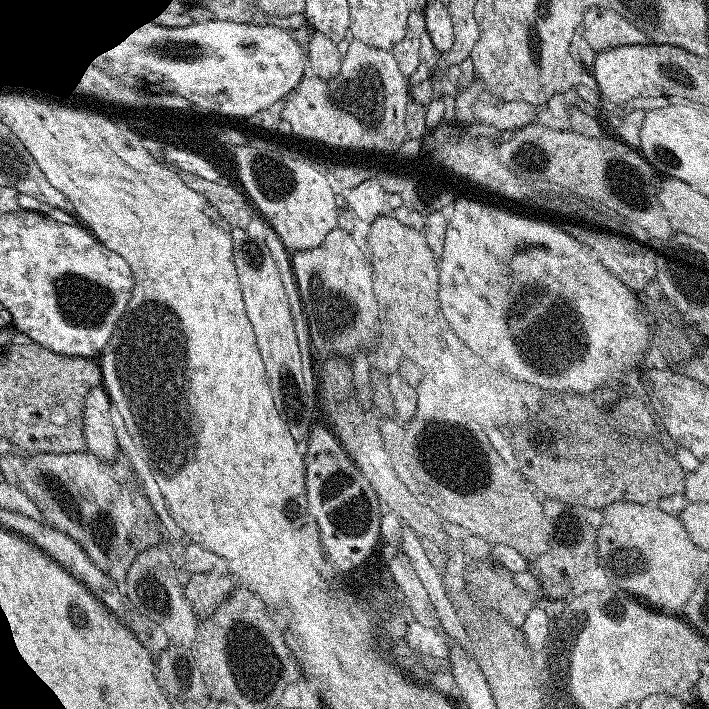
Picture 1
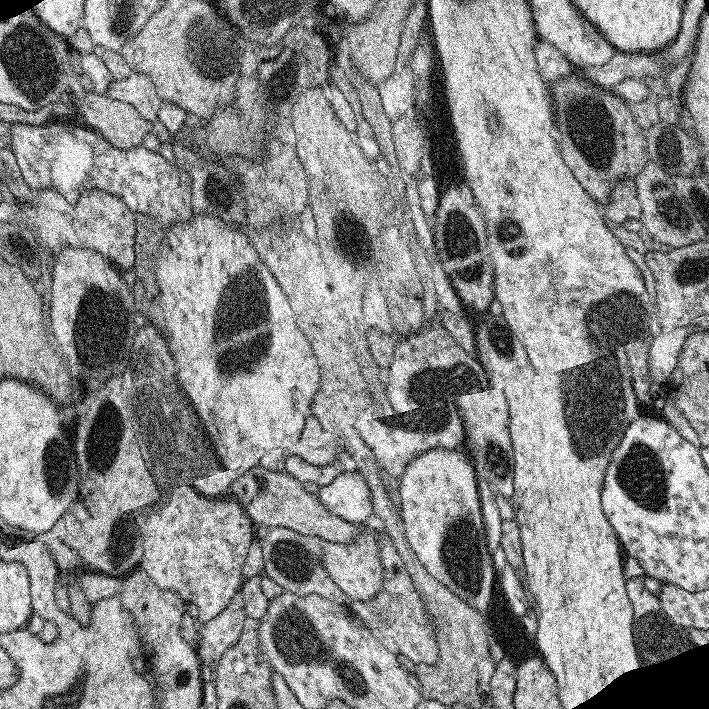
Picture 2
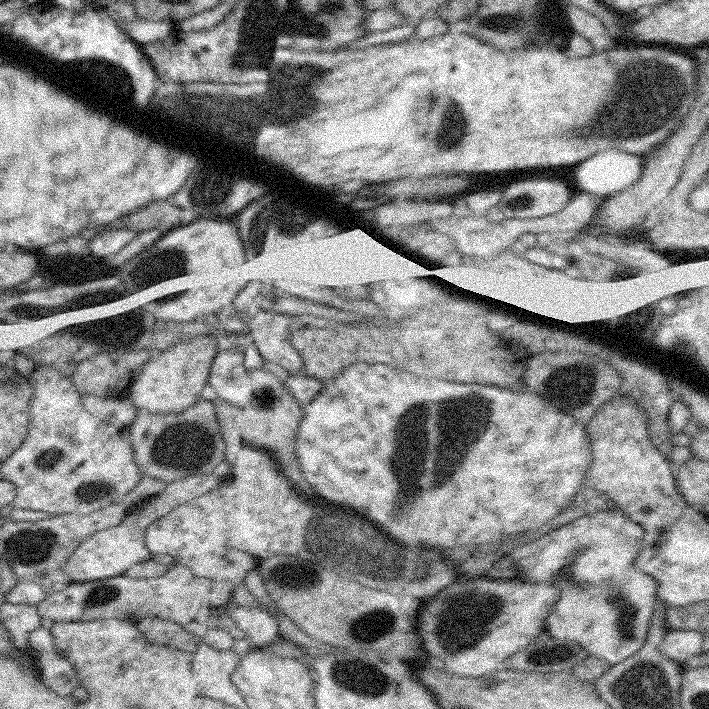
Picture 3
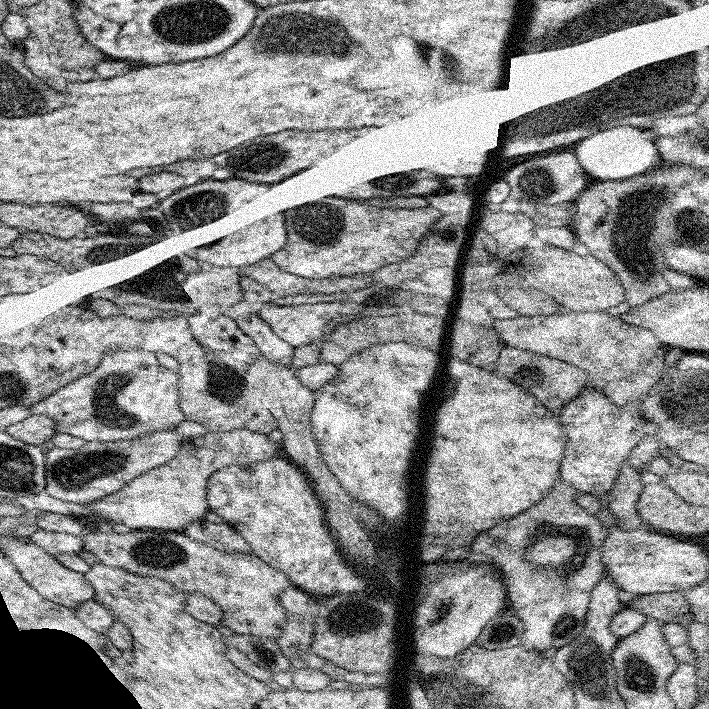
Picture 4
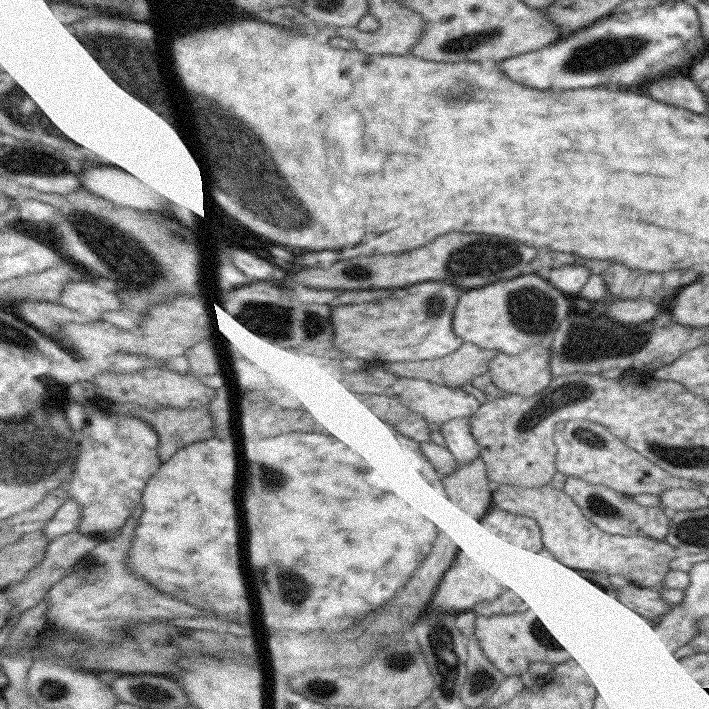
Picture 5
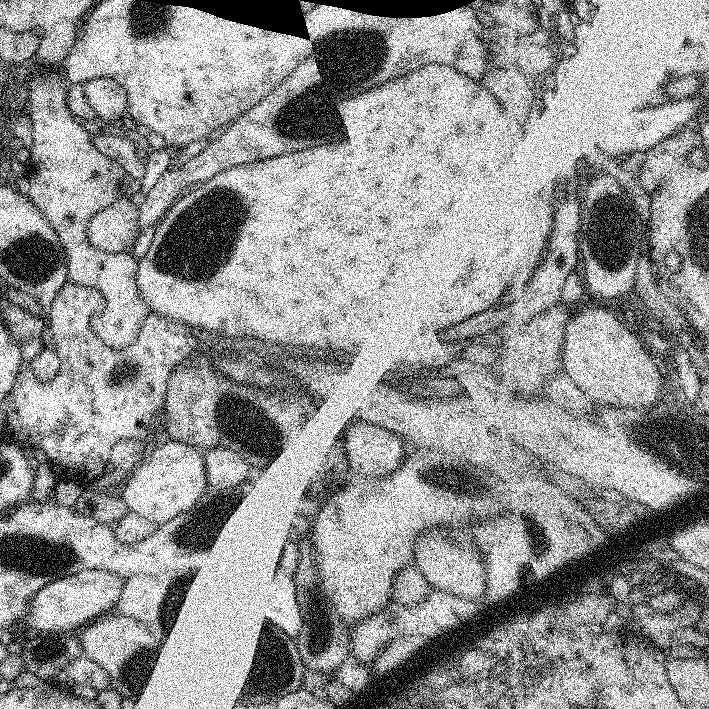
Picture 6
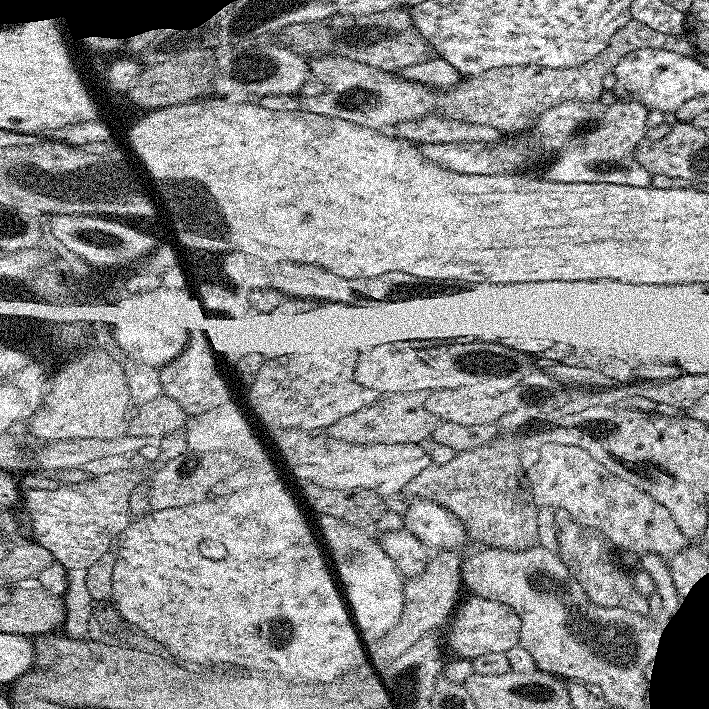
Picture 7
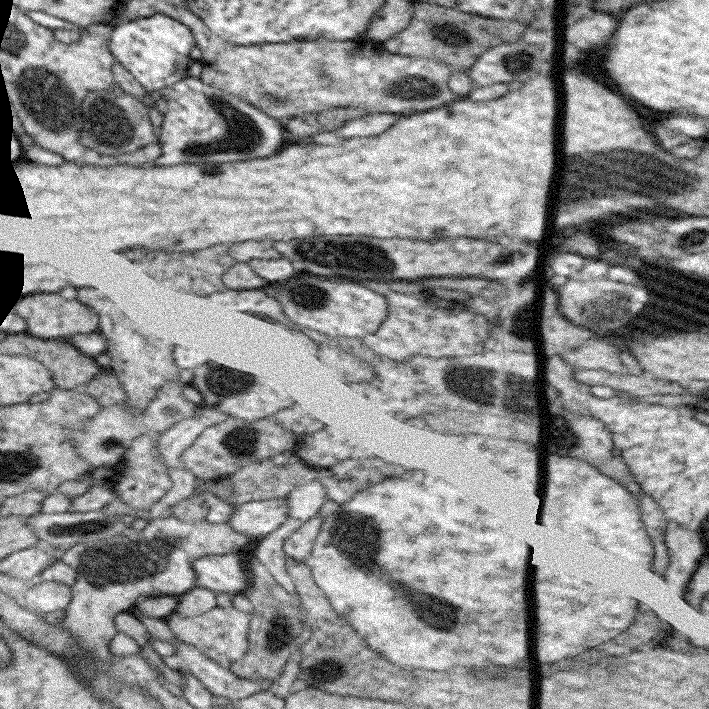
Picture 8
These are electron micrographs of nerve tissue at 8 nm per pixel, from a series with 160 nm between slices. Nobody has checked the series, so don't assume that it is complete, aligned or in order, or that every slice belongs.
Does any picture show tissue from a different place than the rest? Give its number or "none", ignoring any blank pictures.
6

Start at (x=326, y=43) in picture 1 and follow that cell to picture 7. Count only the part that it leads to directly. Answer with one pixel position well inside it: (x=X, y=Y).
(x=692, y=573)

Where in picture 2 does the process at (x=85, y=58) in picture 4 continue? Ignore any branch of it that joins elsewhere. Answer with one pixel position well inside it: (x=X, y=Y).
(x=704, y=610)

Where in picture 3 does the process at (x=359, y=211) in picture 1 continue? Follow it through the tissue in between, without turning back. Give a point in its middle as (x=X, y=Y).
(x=229, y=377)

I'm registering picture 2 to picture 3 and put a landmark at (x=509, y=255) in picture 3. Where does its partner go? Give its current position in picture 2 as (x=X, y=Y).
(x=360, y=155)

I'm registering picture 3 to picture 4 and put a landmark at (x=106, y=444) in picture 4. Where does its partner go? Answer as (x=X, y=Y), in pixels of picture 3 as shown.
(x=55, y=513)

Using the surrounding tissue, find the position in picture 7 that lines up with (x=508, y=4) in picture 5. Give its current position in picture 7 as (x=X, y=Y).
(x=459, y=82)

